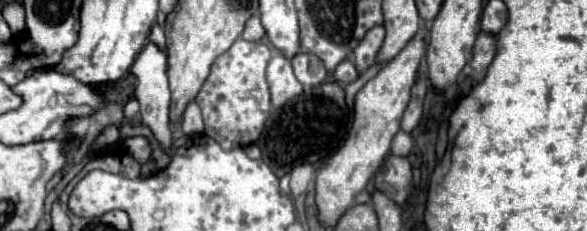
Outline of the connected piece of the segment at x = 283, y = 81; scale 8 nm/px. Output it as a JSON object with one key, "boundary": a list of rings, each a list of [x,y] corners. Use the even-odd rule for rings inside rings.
{"boundary":[[[274,53],[268,69],[266,69],[268,85],[270,85],[270,95],[272,95],[272,105],[280,107],[292,97],[302,93],[302,85],[294,77],[294,71],[290,67],[290,59],[286,59],[282,53]]]}

